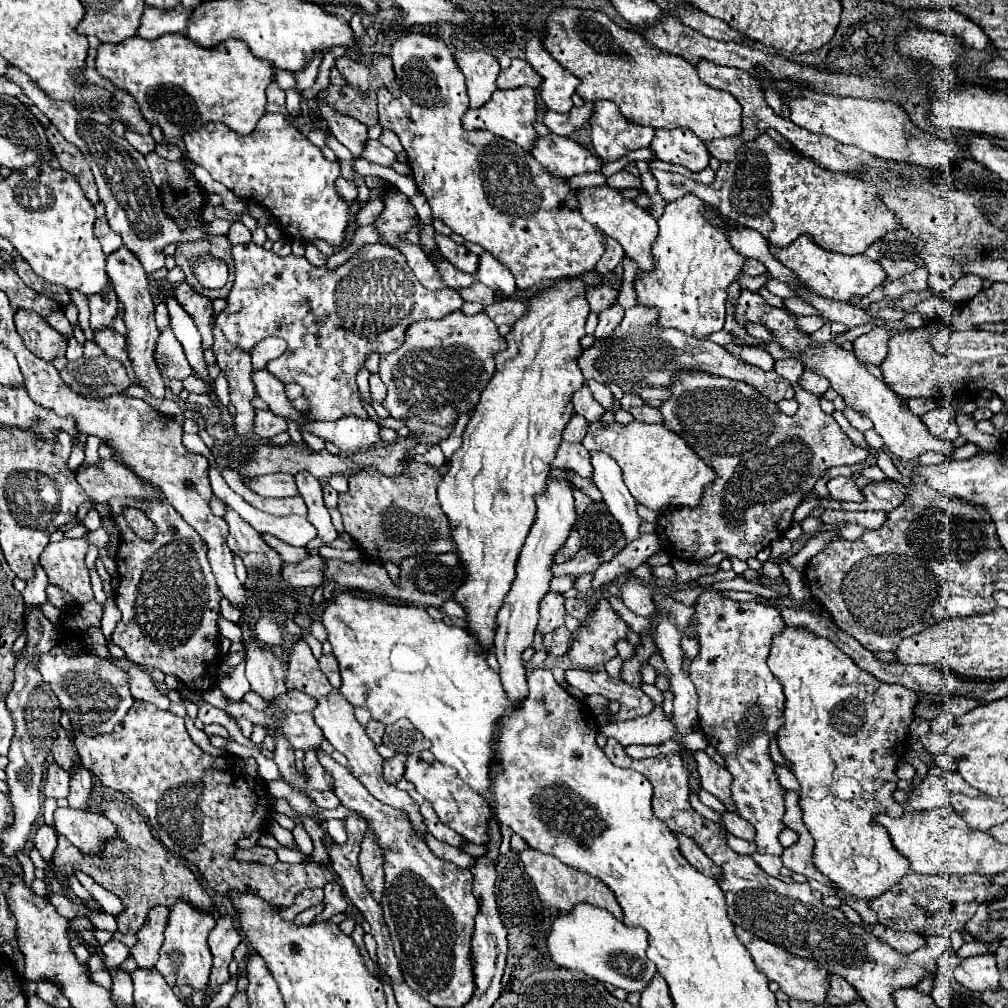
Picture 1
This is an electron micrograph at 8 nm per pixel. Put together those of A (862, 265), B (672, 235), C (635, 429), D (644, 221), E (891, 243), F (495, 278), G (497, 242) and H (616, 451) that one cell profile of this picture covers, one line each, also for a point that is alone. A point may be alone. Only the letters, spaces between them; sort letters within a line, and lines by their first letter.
A
B
C H
D
E
F
G

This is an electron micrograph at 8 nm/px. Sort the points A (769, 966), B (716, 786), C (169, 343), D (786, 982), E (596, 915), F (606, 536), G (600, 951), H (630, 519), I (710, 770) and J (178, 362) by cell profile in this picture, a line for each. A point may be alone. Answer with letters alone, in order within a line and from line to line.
A D
B I
C J
E G
F
H

